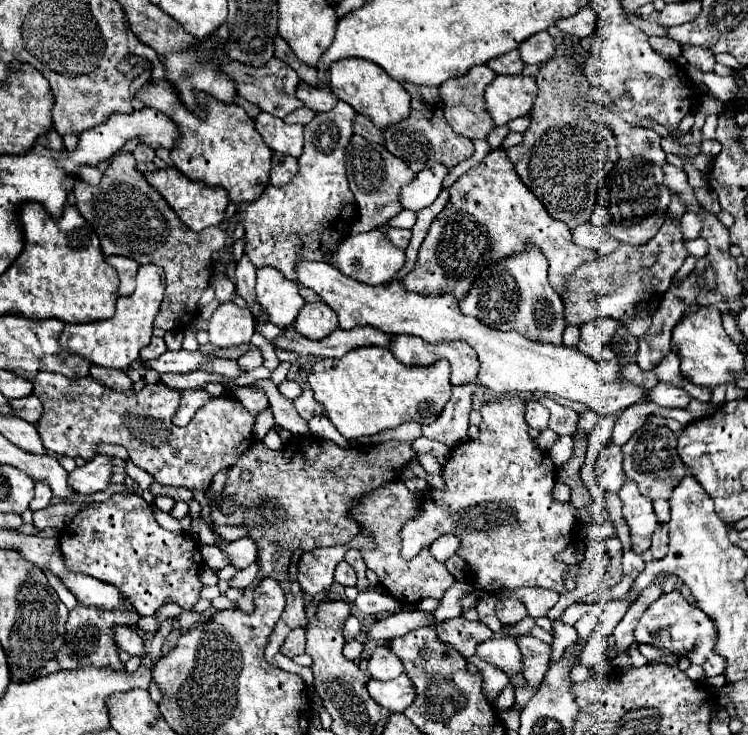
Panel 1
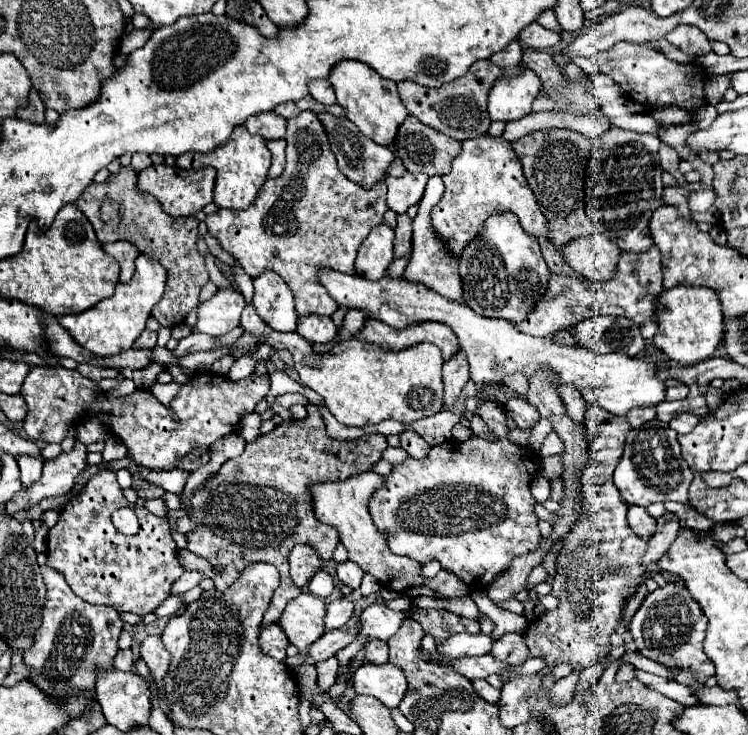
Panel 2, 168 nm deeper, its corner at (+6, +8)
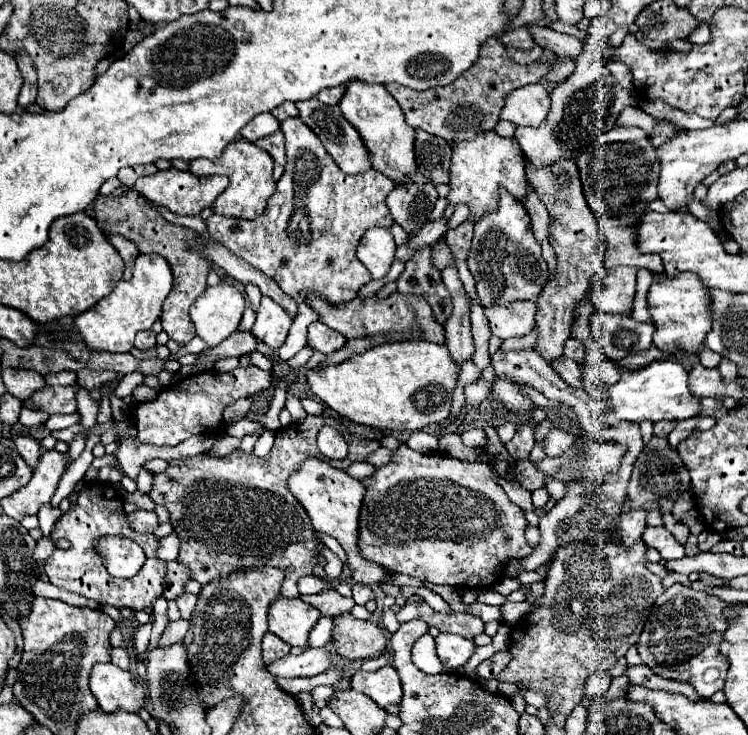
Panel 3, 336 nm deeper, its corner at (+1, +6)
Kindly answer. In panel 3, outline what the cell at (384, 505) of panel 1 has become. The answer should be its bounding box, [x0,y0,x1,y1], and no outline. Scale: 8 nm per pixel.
[287,459,385,585]

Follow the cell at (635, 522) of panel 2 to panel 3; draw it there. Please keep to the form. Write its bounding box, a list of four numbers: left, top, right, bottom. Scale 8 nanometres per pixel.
[643,527,685,559]

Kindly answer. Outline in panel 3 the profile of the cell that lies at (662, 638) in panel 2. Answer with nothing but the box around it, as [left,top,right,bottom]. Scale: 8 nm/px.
[637,583,729,699]

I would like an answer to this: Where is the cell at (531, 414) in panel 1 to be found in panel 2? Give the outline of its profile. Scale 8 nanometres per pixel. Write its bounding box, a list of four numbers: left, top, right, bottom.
[504,397,540,429]

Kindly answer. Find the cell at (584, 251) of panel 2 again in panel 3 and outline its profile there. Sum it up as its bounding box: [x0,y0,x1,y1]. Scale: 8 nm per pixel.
[591,267,635,315]

